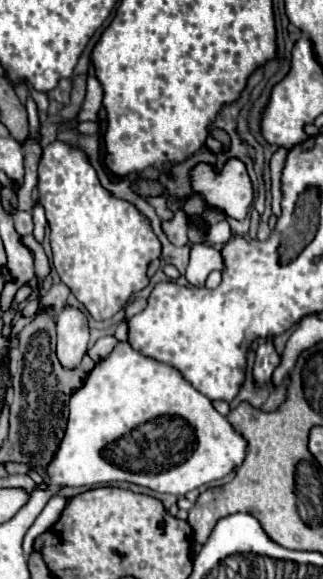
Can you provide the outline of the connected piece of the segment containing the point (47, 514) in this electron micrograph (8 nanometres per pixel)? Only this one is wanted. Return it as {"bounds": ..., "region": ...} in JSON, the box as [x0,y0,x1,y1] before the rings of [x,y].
{"bounds":[24,497,66,557],"region":[[[52,497],[52,499],[46,503],[46,507],[42,509],[42,513],[38,515],[38,519],[34,521],[34,525],[28,529],[28,533],[26,533],[26,537],[24,537],[24,555],[26,555],[26,557],[34,551],[32,545],[34,545],[36,537],[42,535],[42,533],[46,533],[46,531],[58,521],[64,505],[66,505],[66,497]]]}

